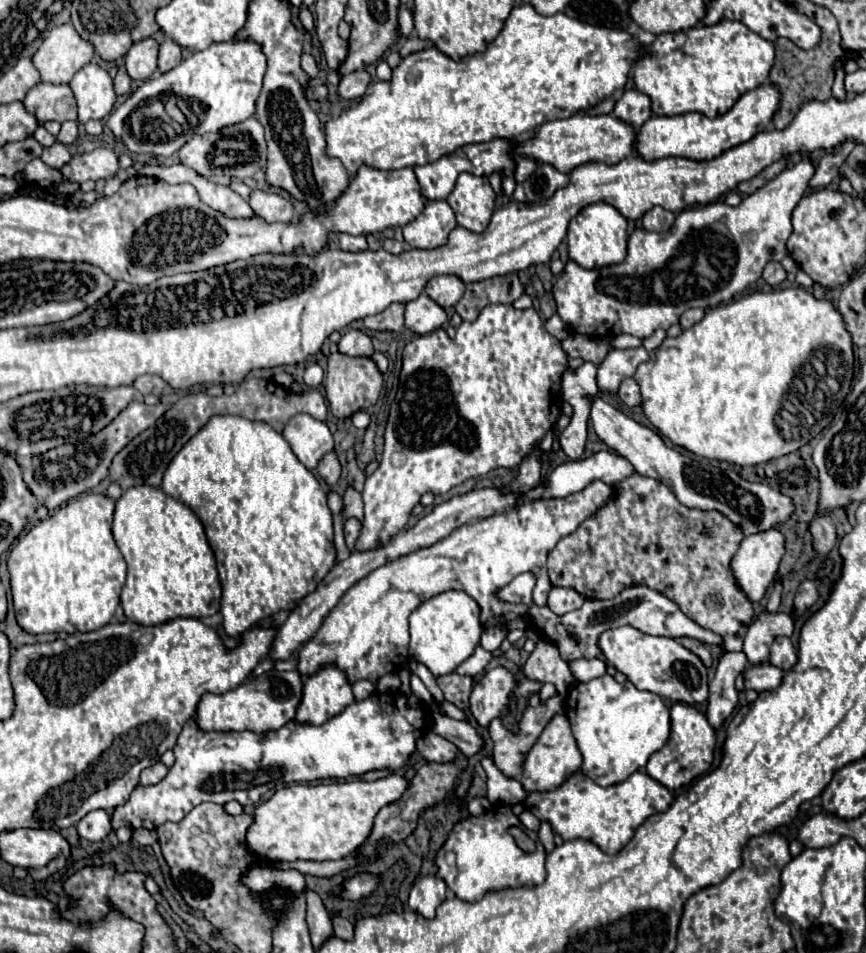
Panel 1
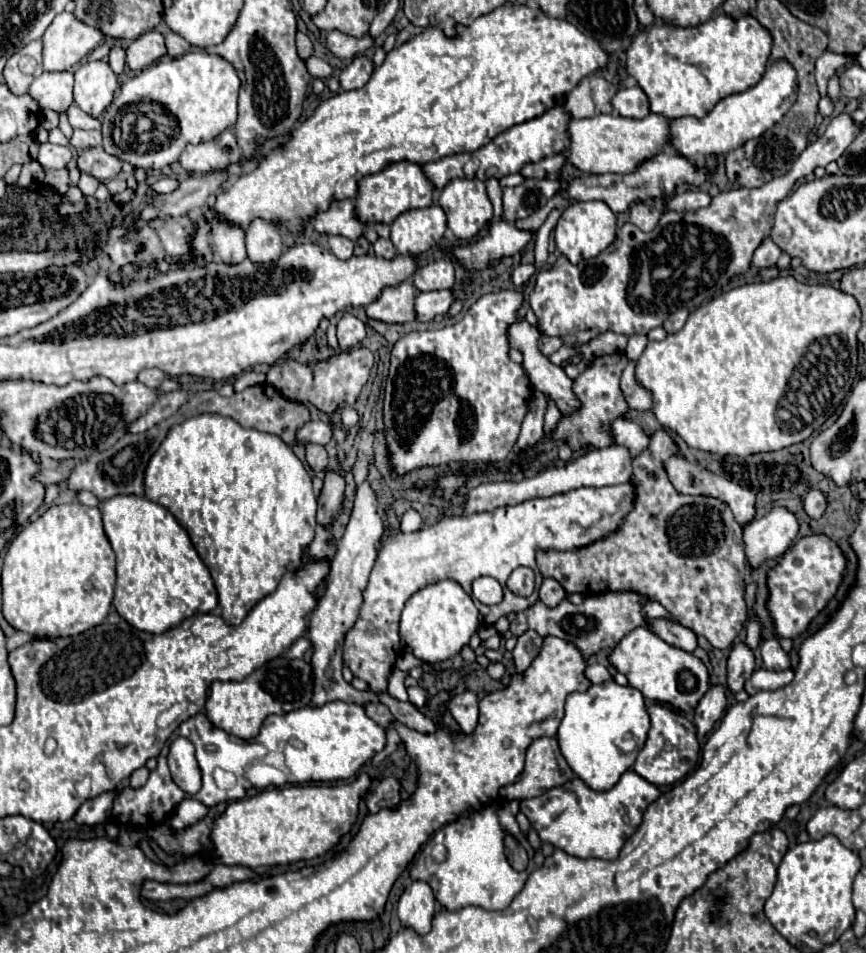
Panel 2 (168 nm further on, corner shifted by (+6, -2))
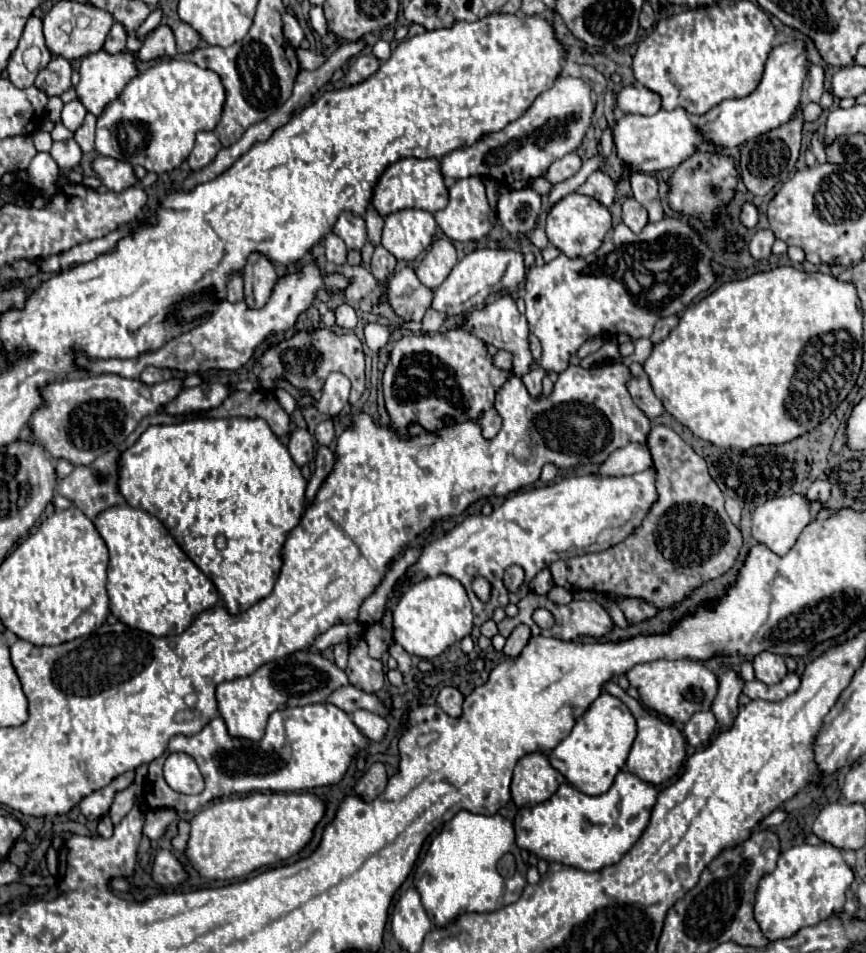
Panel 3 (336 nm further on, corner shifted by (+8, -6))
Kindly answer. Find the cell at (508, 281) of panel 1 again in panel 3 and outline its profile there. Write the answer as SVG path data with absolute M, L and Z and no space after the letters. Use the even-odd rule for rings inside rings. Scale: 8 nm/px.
M429 308L427 314L423 316L423 322L421 322L423 324L423 332L437 332L441 328L441 324L445 322L445 318L447 318L445 314Z

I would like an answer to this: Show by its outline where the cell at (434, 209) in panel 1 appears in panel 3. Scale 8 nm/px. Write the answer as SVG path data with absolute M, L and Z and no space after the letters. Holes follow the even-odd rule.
M399 210L385 216L381 244L397 258L411 262L427 250L435 236L435 218L425 210Z

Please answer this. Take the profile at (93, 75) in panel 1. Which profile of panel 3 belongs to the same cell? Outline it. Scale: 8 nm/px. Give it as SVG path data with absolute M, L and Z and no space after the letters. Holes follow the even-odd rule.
M105 50L87 54L81 60L79 66L79 84L77 84L77 98L79 102L95 116L99 116L103 112L103 106L107 106L107 102L113 102L123 86L137 74L137 64L135 64L135 56L131 52L119 52L119 54L107 54Z

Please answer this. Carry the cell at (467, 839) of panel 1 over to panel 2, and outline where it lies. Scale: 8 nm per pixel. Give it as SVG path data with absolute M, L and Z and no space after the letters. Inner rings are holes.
M499 800L481 812L445 824L415 858L411 866L413 880L429 882L435 898L447 910L459 910L471 904L485 910L503 910L513 902L513 898L523 890L527 882L527 872L517 872L507 862L503 852L503 832L521 834L515 822L515 812L519 812L517 800ZM435 842L443 842L447 846L447 860L443 864L433 864L429 856Z

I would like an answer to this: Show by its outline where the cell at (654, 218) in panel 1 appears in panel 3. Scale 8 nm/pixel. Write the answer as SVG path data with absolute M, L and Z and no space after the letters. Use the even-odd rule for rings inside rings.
M625 198L625 202L623 202L623 222L635 234L639 234L643 230L643 226L649 222L647 220L647 210L635 198Z

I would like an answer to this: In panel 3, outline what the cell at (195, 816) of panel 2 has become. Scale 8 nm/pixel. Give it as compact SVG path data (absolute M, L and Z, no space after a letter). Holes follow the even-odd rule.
M151 810L147 814L147 820L145 820L145 826L143 826L143 834L149 838L149 840L157 840L163 836L163 832L177 820L177 812L175 810Z

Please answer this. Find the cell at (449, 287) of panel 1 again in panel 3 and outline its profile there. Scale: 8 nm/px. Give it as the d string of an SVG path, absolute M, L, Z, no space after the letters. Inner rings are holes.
M437 238L433 242L431 250L427 252L427 256L417 266L415 274L427 288L435 290L449 276L455 262L457 262L457 254L455 254L455 246L451 244L451 240L449 238Z

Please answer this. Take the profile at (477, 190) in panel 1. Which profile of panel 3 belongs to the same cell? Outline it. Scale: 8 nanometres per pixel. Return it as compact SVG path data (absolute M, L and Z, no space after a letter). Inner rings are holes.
M469 176L469 178L463 178L463 180L455 180L453 186L449 188L447 208L435 212L433 216L435 216L437 226L443 230L443 234L451 240L469 242L469 240L479 240L479 238L487 236L493 222L491 222L491 206L487 202L487 194L485 194L485 186L483 186L481 178Z

